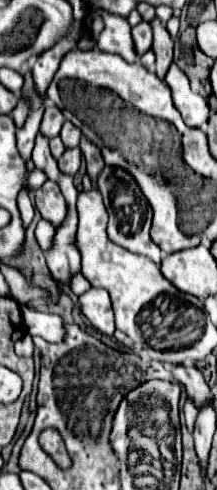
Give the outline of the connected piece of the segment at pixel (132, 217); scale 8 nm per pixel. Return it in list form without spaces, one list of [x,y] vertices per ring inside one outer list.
[[[105,167],[103,175],[99,177],[99,191],[103,195],[103,201],[105,201],[105,207],[107,207],[107,213],[109,213],[109,227],[107,227],[109,237],[115,243],[123,245],[125,249],[129,249],[137,255],[145,255],[151,261],[155,261],[157,265],[161,265],[161,249],[149,237],[151,213],[153,211],[151,211],[149,203],[145,201],[145,197],[139,193],[139,189],[133,183],[131,175],[125,175],[125,171],[121,171],[121,169]]]

